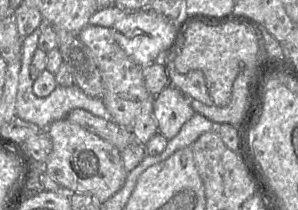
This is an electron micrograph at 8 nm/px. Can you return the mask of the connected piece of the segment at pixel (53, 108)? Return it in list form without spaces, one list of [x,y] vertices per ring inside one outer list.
[[[37,28],[30,35],[22,39],[21,69],[19,72],[19,84],[17,90],[16,115],[24,121],[31,122],[41,129],[47,129],[56,120],[63,119],[73,109],[83,109],[91,114],[106,120],[111,120],[111,115],[105,108],[103,101],[86,95],[78,86],[64,87],[57,85],[47,97],[38,97],[33,92],[34,80],[30,76],[30,65],[33,55],[38,48],[38,40],[41,29]]]

